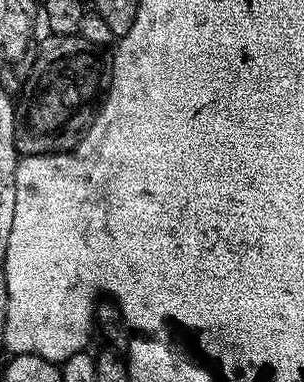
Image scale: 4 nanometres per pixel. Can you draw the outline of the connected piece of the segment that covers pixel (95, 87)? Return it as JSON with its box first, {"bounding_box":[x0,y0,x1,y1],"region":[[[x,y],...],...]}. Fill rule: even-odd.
{"bounding_box":[16,33,106,156],"region":[[[79,33],[74,35],[53,35],[49,34],[47,36],[48,39],[39,40],[38,46],[34,51],[34,58],[32,60],[32,68],[30,69],[30,73],[28,74],[28,80],[24,82],[22,85],[22,90],[18,95],[18,102],[16,103],[16,150],[19,152],[21,156],[26,155],[61,155],[64,151],[72,151],[79,145],[81,139],[84,137],[85,128],[91,124],[94,118],[94,112],[98,107],[98,100],[101,98],[102,91],[101,88],[105,86],[106,83],[106,59],[104,63],[104,59],[99,50],[90,45],[88,41],[83,39]]]}

